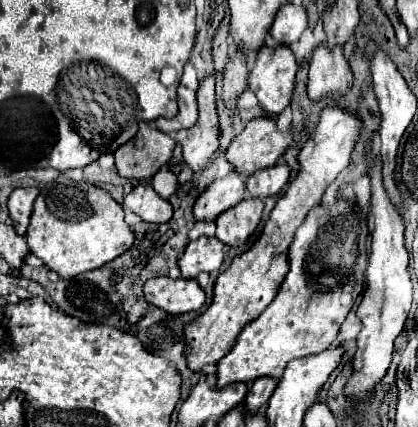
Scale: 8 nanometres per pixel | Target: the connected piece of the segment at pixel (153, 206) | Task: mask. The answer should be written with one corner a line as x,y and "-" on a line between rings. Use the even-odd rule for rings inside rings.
139,184
125,196
125,208
143,218
143,222
169,222
173,216
173,206
169,200
161,198
151,184

